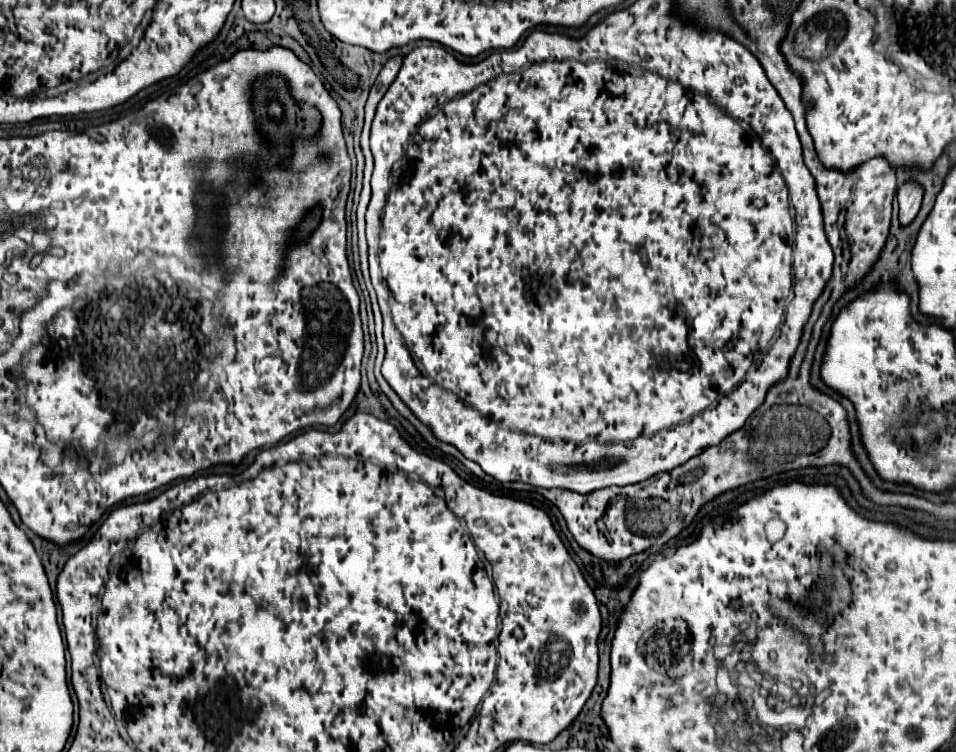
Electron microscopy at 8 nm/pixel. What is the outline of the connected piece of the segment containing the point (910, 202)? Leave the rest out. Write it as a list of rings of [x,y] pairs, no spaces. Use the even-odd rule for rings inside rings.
[[[906,180],[900,188],[898,188],[898,204],[900,204],[900,222],[902,224],[910,224],[918,210],[920,210],[920,202],[922,202],[922,186],[916,180]]]

